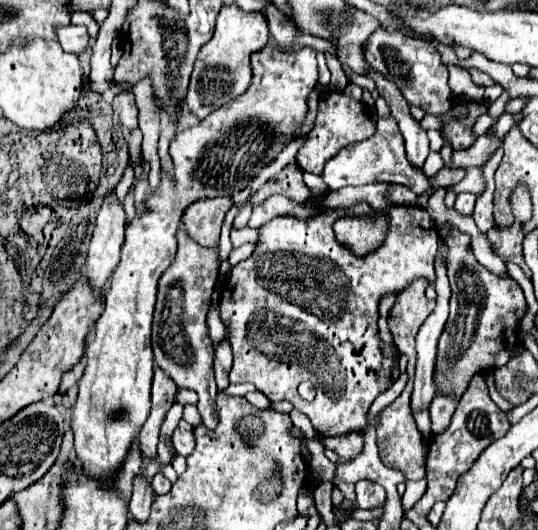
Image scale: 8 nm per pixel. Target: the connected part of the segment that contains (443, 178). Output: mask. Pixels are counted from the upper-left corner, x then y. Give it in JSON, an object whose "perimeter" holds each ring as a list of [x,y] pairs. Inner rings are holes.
{"perimeter":[[[442,168],[440,174],[438,174],[434,180],[430,180],[430,184],[434,186],[434,190],[436,190],[438,186],[446,186],[446,188],[448,188],[448,186],[458,184],[462,178],[464,178],[464,170],[462,170],[462,168],[452,168],[452,170]]]}

